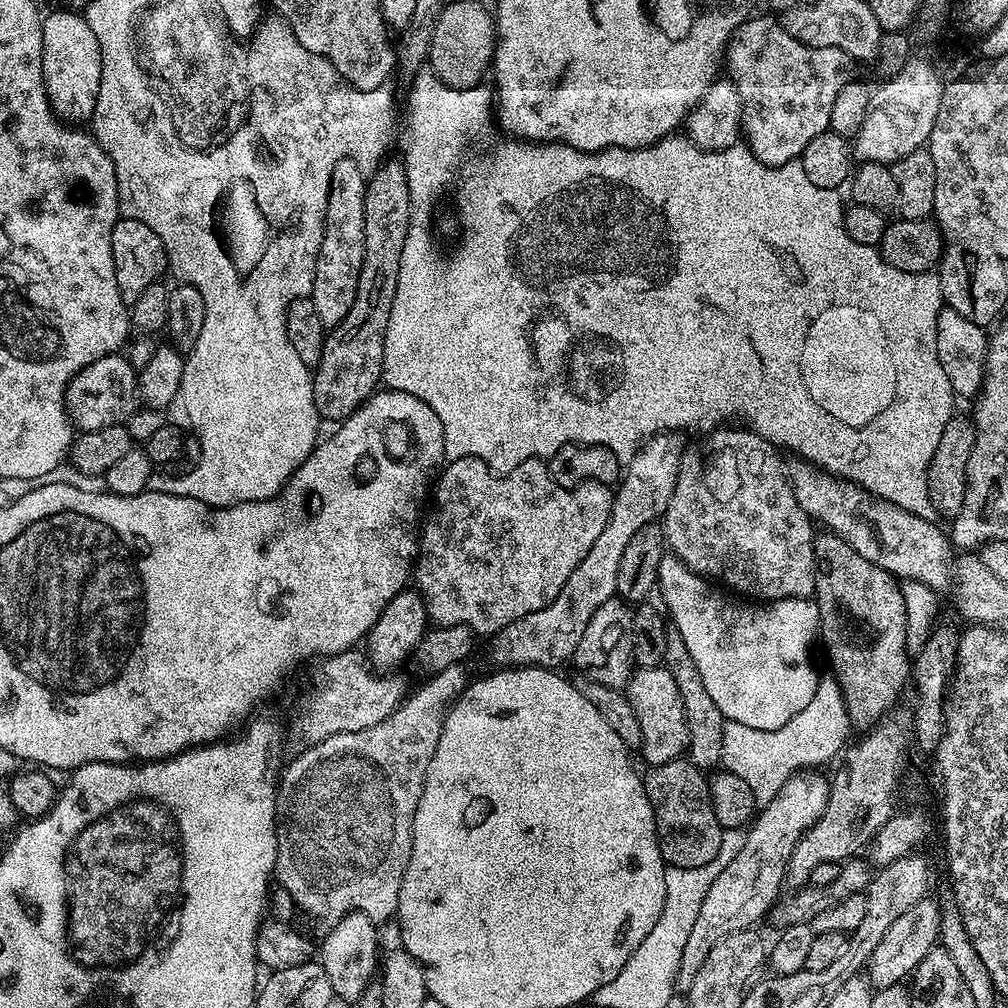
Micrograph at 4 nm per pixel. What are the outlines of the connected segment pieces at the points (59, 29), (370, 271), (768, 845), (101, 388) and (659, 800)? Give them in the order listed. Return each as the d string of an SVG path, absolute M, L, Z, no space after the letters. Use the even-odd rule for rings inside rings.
M79 11L77 12L52 12L43 17L44 25L42 26L42 78L44 79L44 85L46 86L46 94L48 95L48 101L52 107L52 113L60 120L63 120L66 124L73 126L80 126L84 123L91 121L94 115L94 106L96 105L96 99L98 98L98 86L102 82L102 46L98 46L98 37L94 34L94 30L90 30L88 21L84 19L83 15Z
M400 158L392 159L385 159L364 185L366 246L362 250L358 294L354 294L354 306L350 306L346 318L325 335L322 358L312 373L313 400L325 421L347 420L382 384L384 331L390 322L390 310L398 290L398 270L402 270L402 249L406 247L406 234L412 224L412 199L404 162Z
M805 770L790 777L779 794L759 809L747 829L738 858L734 858L734 862L730 862L730 866L710 882L710 890L706 890L706 898L702 898L702 907L698 910L698 919L686 937L686 947L682 950L682 962L676 975L677 989L688 989L694 982L694 974L702 970L706 954L710 954L726 934L747 932L772 911L781 895L780 888L785 887L784 875L794 848L802 834L822 816L822 810L826 810L830 780L827 775L820 774L816 770Z
M113 354L90 362L68 383L64 405L73 429L80 432L106 430L106 426L127 425L130 417L138 411L140 386L137 369L132 367L127 355Z
M687 758L671 760L665 764L654 764L647 771L648 773L646 771L643 773L642 779L646 798L650 798L650 806L654 810L656 841L665 865L674 868L697 868L714 862L714 854L718 854L722 846L722 834L725 829L721 828L714 814L714 806L708 789L709 777Z

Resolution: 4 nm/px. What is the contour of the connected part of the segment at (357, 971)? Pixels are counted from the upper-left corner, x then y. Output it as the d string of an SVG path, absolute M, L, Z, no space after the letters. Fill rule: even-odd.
M351 912L331 925L324 936L324 941L318 944L318 962L326 970L326 978L330 978L333 997L337 1001L359 1000L368 985L373 983L378 972L378 961L381 959L380 940L376 937L377 921L371 920L361 912Z

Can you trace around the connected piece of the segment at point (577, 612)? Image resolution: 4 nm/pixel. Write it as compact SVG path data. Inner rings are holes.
M680 434L654 436L645 440L640 451L627 461L612 498L606 530L598 534L594 546L590 546L590 554L578 562L578 570L566 578L566 586L562 586L558 598L554 598L550 606L534 610L534 614L526 614L526 618L518 618L518 622L510 622L510 626L491 637L492 660L496 663L493 665L556 670L561 667L559 664L567 665L571 661L598 606L616 596L618 566L622 563L622 553L630 543L630 538L634 538L634 533L642 530L642 526L657 523L670 506L670 498L674 498L674 486L680 473L680 457L686 451L682 437Z

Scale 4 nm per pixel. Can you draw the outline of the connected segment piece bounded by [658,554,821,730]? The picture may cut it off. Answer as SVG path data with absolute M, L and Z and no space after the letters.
M665 554L658 570L658 596L664 599L667 619L671 627L686 642L698 674L702 674L714 706L722 710L725 721L742 722L754 730L778 730L794 718L814 698L821 673L812 661L812 647L817 647L820 630L820 611L812 598L786 598L767 602L745 602L733 598L727 591L719 592L715 583L699 576L682 563L677 556Z

